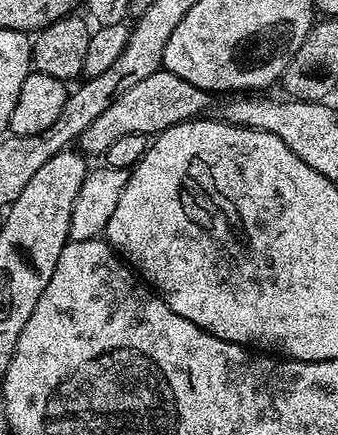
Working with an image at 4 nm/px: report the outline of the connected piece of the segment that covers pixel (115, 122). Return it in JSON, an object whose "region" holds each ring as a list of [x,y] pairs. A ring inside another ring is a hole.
{"region":[[[160,69],[157,73],[149,73],[145,81],[137,81],[126,93],[121,93],[105,113],[99,114],[81,133],[77,140],[77,147],[84,156],[106,156],[109,145],[116,143],[121,137],[130,135],[146,135],[154,137],[160,135],[165,129],[169,129],[178,123],[187,123],[191,119],[200,118],[203,111],[210,105],[213,99],[212,92],[205,89],[197,89],[197,85],[189,85],[177,73],[169,73]]]}

